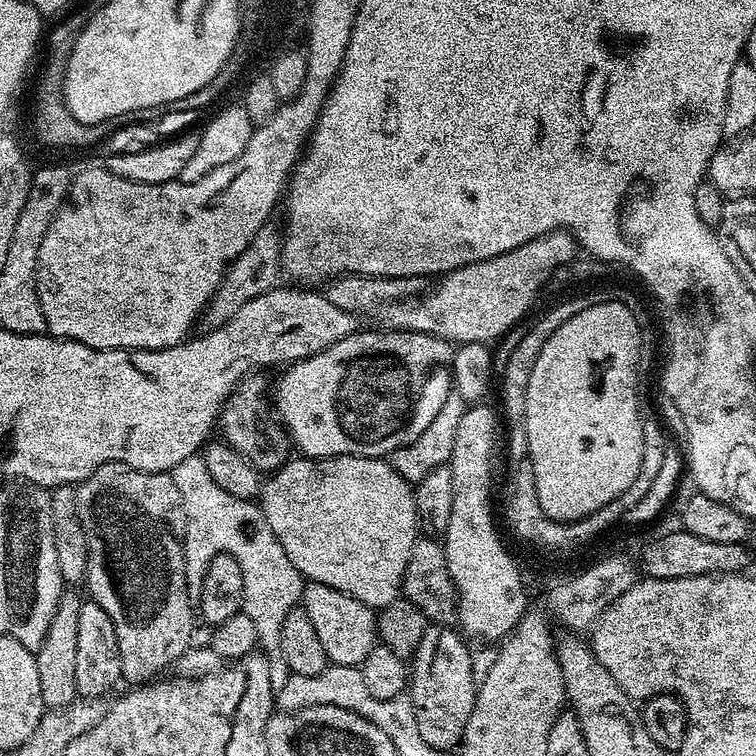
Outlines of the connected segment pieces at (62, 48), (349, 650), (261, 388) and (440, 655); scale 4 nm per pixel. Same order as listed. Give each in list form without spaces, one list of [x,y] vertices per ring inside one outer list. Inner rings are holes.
[[[78,8],[71,14],[65,15],[59,21],[61,24],[49,36],[47,33],[48,61],[45,62],[44,73],[41,74],[40,81],[36,84],[36,101],[32,104],[32,128],[36,131],[37,138],[52,148],[88,148],[91,144],[96,144],[99,140],[114,135],[116,126],[118,126],[116,120],[107,120],[97,124],[78,122],[78,118],[74,118],[74,114],[70,114],[70,110],[64,101],[64,75],[66,74],[68,59],[74,50],[74,42],[80,31],[86,26],[90,15],[89,9]]]
[[[308,582],[304,585],[299,603],[306,618],[310,618],[314,625],[318,642],[322,642],[322,650],[326,650],[331,663],[355,668],[363,664],[366,654],[370,654],[372,648],[377,647],[377,613],[358,602],[358,598],[350,598],[350,594],[342,594],[342,590],[334,590],[325,584]]]
[[[249,374],[236,385],[229,396],[220,407],[218,417],[218,428],[224,431],[223,443],[228,444],[242,458],[246,458],[255,468],[259,468],[261,473],[268,474],[280,467],[289,459],[289,445],[280,444],[282,440],[282,428],[279,423],[271,424],[268,419],[273,419],[274,412],[270,407],[269,392],[270,380],[264,374]]]
[[[429,623],[426,634],[422,634],[422,642],[418,642],[416,655],[410,661],[410,695],[414,706],[414,722],[418,722],[418,734],[426,746],[434,746],[438,750],[452,750],[464,737],[466,722],[470,722],[470,714],[474,710],[478,676],[472,673],[472,656],[468,653],[465,637],[455,627]]]

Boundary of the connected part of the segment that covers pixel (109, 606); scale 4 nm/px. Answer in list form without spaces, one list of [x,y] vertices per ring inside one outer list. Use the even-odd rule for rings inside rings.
[[[103,464],[98,470],[94,470],[94,474],[90,474],[90,478],[86,478],[80,485],[76,488],[76,501],[78,502],[78,522],[82,522],[82,530],[86,534],[86,546],[88,547],[88,578],[86,581],[86,589],[91,599],[98,606],[102,606],[102,610],[106,610],[106,614],[110,614],[110,618],[114,622],[114,634],[118,634],[118,654],[120,655],[120,674],[125,681],[129,680],[129,685],[140,686],[145,682],[151,681],[153,678],[159,677],[160,672],[163,668],[168,668],[184,651],[188,648],[188,643],[192,640],[192,616],[194,620],[194,604],[188,601],[188,576],[184,573],[184,548],[180,545],[180,540],[176,537],[176,528],[178,532],[178,521],[181,519],[181,510],[180,510],[180,500],[178,489],[174,484],[174,478],[171,474],[166,472],[143,472],[142,470],[134,470],[130,466],[125,464]]]

